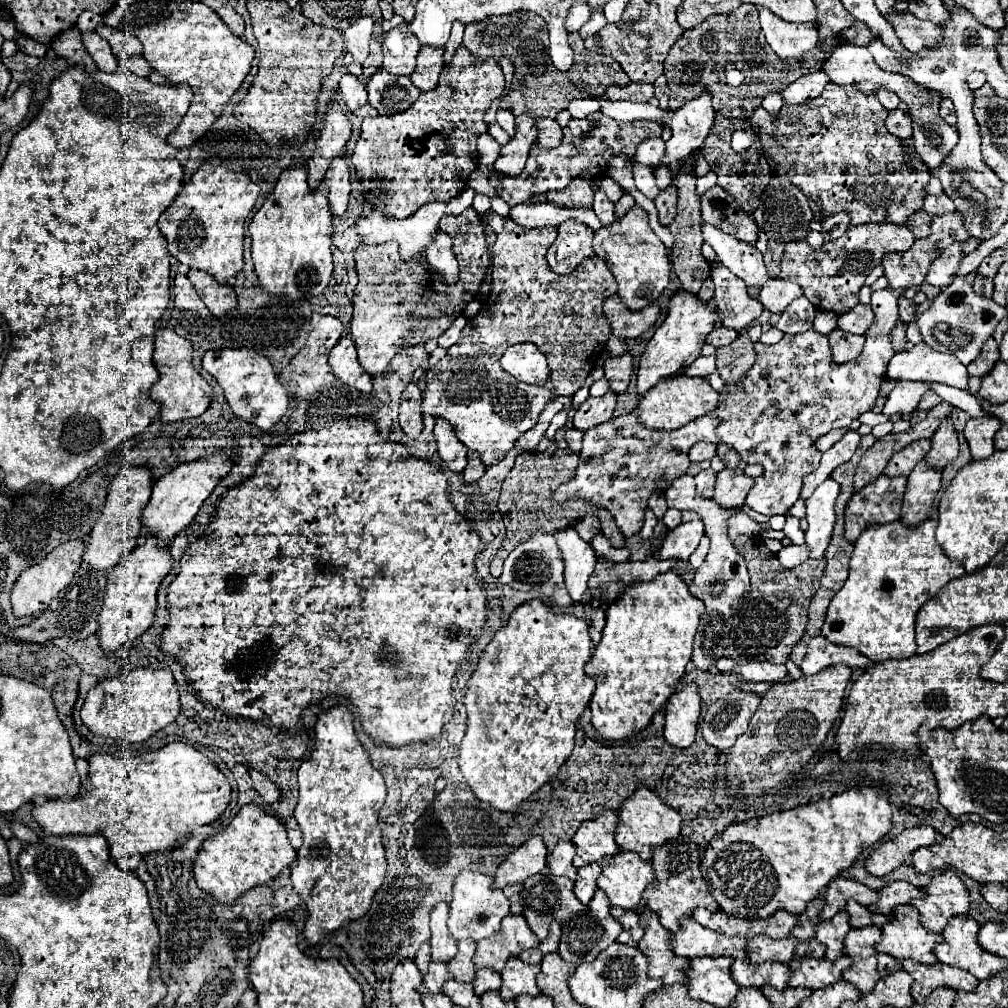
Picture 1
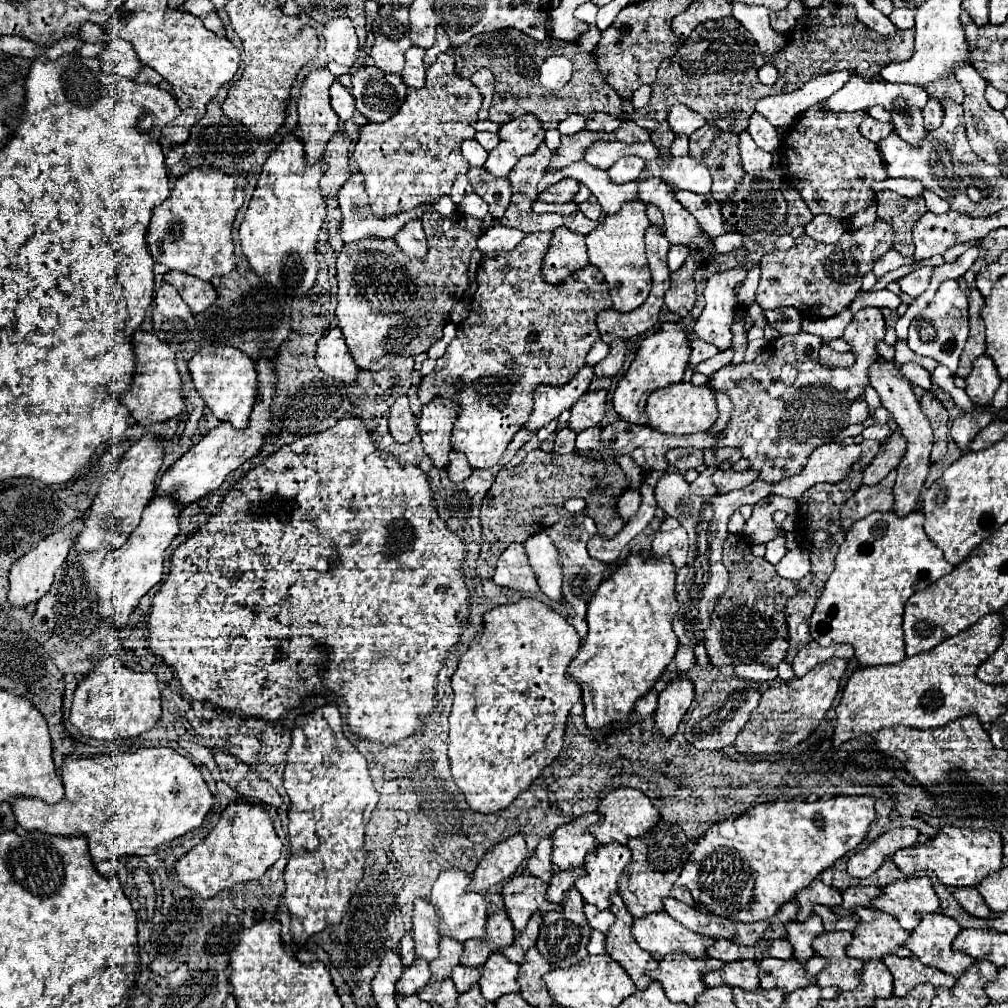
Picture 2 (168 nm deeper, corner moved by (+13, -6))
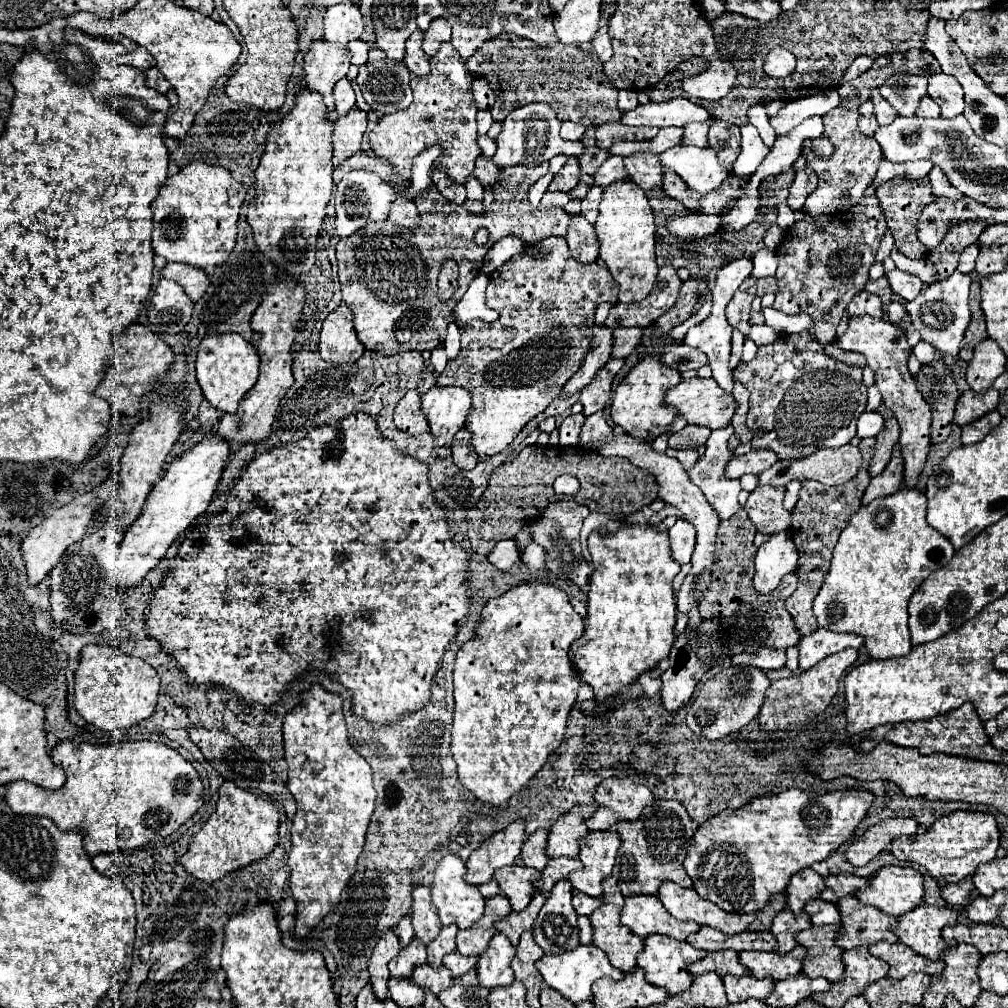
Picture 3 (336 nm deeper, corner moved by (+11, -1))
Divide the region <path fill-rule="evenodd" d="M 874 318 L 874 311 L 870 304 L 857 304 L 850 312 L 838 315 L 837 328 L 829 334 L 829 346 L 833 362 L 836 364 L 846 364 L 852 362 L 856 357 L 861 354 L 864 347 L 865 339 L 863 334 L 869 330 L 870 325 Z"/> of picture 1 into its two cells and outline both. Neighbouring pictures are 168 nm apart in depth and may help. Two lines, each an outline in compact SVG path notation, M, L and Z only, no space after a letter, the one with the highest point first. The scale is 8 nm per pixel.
M857 304L850 312L838 315L837 328L849 334L863 335L869 330L874 318L874 311L870 304Z
M840 328L830 332L829 346L833 362L842 365L855 360L863 351L864 337L863 335L849 334L849 332L842 331Z

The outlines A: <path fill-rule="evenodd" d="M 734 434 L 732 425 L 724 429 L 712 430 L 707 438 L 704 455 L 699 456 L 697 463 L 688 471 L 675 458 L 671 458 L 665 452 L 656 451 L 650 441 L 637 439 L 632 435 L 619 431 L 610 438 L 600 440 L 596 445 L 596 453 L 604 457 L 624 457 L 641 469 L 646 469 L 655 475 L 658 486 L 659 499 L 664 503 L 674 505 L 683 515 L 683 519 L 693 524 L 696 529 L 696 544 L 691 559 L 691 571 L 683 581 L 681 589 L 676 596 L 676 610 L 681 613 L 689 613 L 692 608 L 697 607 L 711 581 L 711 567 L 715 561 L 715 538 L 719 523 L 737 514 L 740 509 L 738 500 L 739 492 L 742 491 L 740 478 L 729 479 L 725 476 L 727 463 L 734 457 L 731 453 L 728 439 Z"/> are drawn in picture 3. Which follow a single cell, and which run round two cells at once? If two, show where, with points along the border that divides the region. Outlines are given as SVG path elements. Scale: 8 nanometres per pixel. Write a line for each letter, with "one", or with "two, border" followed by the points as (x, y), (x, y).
A: two, border (687, 471), (688, 478), (702, 492), (706, 501), (721, 520)

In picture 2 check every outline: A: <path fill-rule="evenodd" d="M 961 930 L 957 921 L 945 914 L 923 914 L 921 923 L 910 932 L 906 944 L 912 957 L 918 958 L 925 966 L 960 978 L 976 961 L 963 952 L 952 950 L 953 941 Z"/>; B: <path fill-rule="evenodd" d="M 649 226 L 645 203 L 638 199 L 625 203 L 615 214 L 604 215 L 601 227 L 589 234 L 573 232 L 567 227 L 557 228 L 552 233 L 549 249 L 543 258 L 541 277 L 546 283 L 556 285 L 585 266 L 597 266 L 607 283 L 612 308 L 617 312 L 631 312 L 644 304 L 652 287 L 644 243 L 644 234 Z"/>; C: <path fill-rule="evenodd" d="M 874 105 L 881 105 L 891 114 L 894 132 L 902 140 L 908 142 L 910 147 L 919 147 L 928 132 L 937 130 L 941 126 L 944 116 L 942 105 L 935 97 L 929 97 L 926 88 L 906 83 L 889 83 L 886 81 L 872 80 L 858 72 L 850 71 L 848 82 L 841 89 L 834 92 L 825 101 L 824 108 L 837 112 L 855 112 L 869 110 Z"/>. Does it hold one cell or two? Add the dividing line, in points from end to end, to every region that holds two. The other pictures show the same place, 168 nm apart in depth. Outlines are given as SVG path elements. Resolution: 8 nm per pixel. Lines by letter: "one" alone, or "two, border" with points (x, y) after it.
A: one
B: two, border (584, 235), (587, 250), (589, 264)
C: two, border (929, 97), (921, 108), (923, 125), (928, 131)

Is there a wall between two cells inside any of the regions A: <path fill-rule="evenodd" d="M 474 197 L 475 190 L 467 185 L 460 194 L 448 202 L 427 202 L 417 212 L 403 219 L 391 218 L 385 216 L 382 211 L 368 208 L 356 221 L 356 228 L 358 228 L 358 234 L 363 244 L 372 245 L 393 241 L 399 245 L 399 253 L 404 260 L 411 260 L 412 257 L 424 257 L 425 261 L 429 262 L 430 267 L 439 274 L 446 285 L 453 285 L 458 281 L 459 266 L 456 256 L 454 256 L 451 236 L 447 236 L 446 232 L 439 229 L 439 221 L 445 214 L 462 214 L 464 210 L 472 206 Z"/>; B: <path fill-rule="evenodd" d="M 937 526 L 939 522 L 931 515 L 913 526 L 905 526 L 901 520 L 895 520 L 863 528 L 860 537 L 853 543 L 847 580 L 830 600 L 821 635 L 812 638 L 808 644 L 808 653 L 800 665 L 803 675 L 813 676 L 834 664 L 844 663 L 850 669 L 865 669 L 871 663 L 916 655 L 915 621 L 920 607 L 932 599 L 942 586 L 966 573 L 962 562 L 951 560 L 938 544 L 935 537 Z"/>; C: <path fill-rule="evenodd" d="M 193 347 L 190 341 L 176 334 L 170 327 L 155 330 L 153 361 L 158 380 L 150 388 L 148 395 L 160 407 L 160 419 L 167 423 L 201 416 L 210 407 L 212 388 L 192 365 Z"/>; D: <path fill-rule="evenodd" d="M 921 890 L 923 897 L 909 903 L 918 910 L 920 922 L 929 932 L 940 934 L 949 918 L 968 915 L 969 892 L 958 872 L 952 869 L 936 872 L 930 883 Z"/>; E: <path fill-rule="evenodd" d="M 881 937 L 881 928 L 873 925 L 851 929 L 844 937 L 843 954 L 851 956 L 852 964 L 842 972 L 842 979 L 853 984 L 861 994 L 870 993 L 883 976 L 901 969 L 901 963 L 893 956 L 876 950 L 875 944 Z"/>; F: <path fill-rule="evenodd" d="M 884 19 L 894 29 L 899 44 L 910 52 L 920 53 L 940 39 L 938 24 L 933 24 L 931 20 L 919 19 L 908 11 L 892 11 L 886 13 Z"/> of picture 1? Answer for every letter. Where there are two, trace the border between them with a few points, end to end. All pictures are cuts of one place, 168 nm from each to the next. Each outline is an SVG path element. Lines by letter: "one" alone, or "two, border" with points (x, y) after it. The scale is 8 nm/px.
A: two, border (438, 228), (425, 247), (424, 256)
B: two, border (821, 635), (834, 643), (856, 647), (871, 662)
C: one
D: one
E: one
F: one

